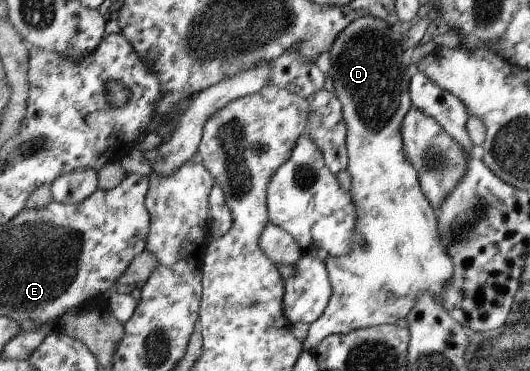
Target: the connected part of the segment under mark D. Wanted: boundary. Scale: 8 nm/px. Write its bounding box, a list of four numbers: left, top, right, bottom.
[303,17,456,352]

